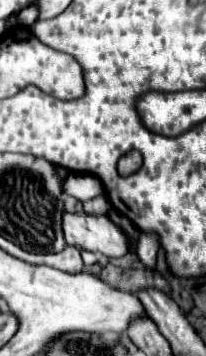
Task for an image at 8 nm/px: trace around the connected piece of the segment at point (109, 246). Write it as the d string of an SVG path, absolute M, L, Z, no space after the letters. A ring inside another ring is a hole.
M65 213L63 233L67 245L103 253L107 257L123 257L131 253L131 237L119 229L107 215Z

